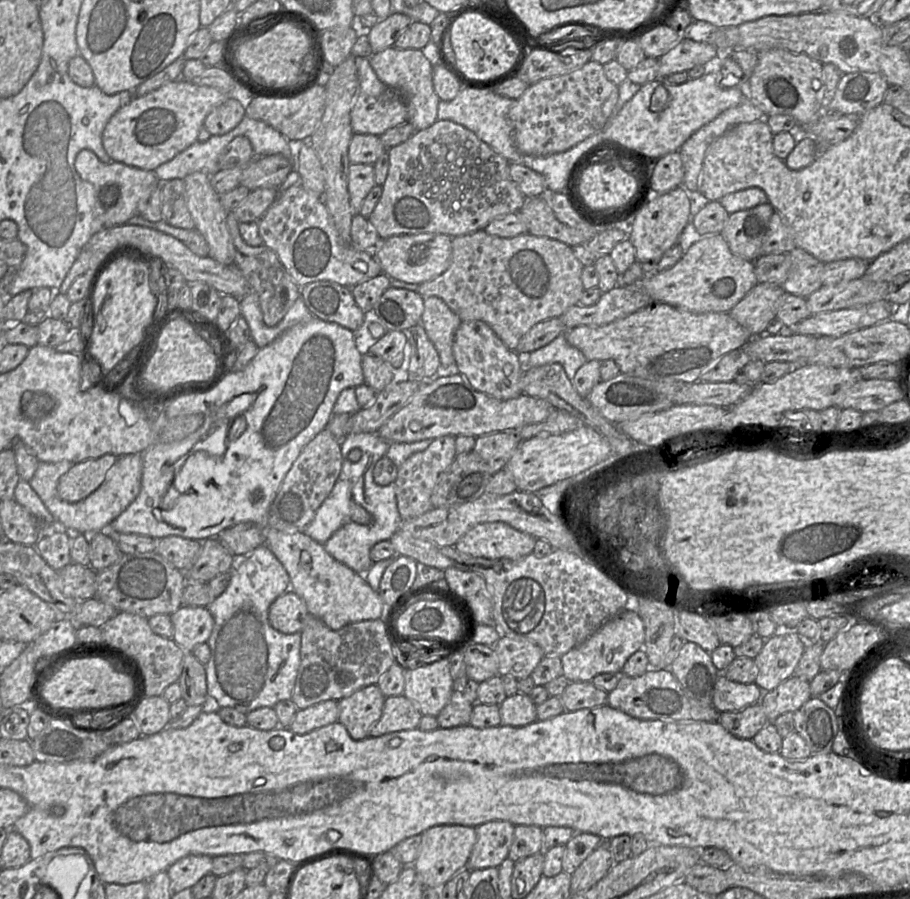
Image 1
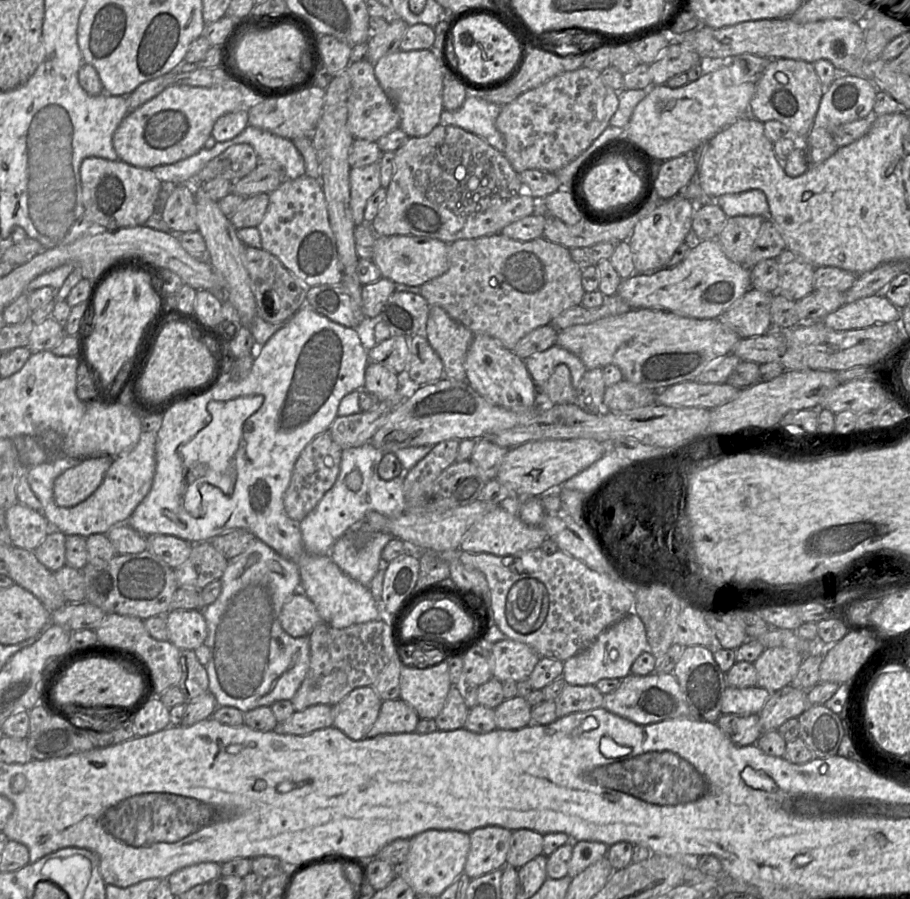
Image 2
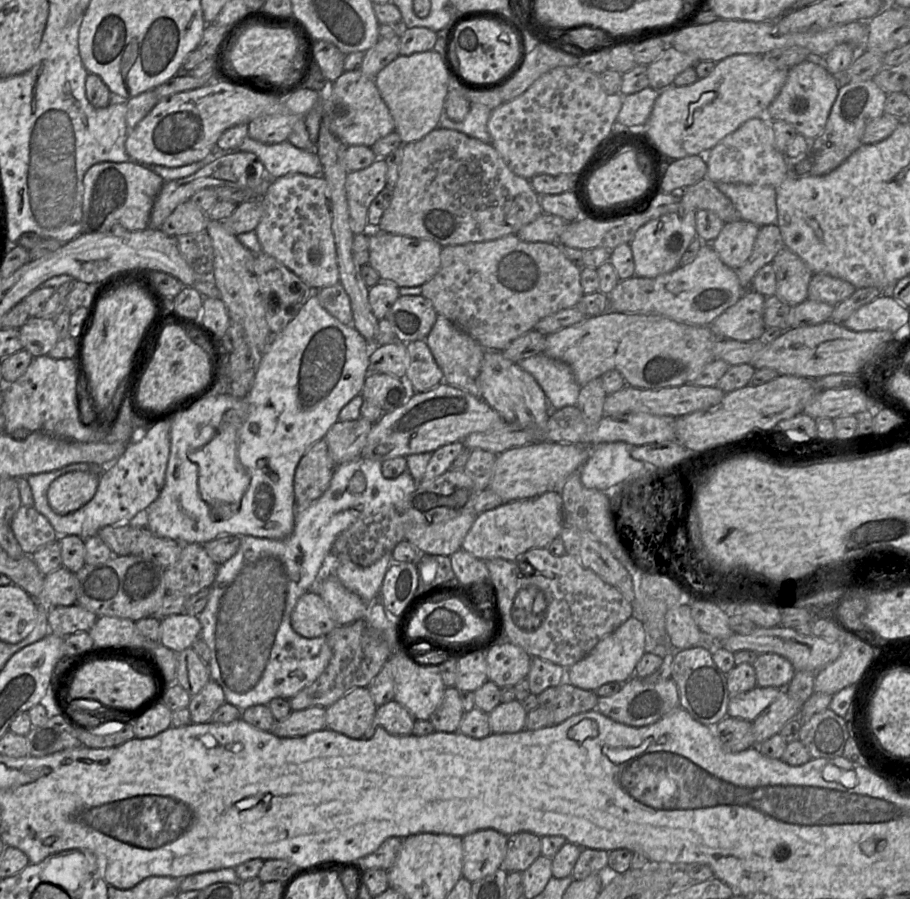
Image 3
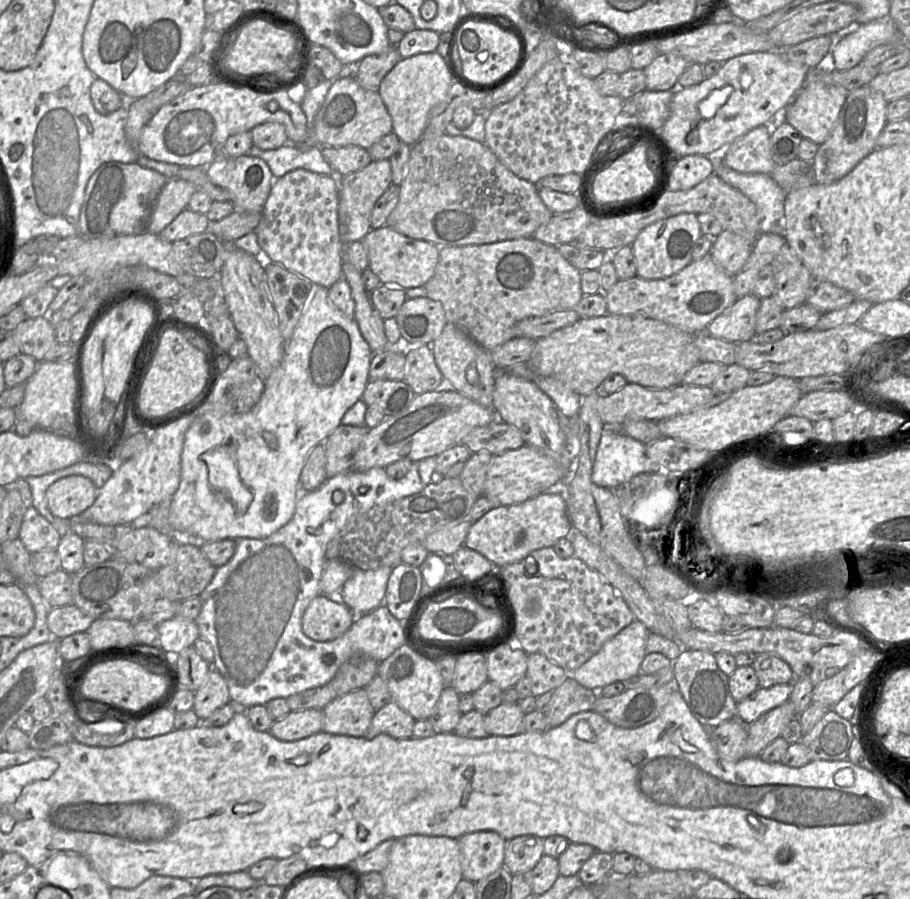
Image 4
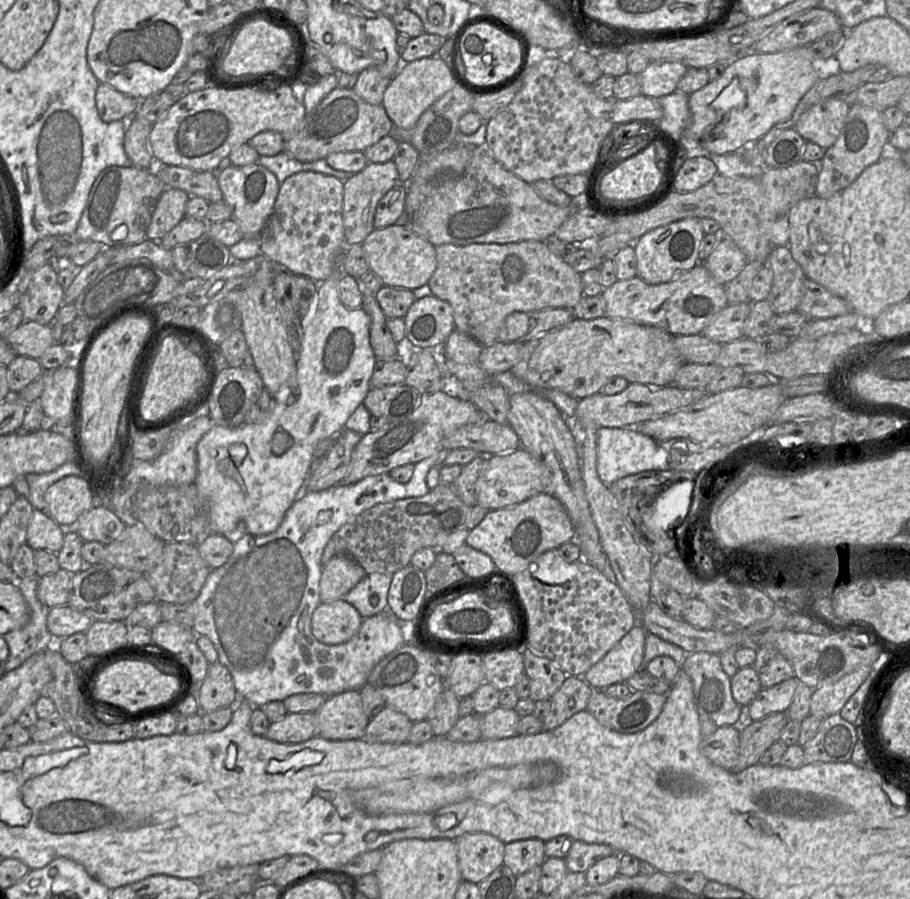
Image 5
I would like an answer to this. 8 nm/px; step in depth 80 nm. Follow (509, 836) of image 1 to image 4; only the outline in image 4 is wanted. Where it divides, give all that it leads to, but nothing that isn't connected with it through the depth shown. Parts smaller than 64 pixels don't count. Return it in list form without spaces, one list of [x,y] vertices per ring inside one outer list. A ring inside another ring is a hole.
[[[479,831],[458,839],[463,879],[477,883],[503,867],[506,840],[493,831]]]

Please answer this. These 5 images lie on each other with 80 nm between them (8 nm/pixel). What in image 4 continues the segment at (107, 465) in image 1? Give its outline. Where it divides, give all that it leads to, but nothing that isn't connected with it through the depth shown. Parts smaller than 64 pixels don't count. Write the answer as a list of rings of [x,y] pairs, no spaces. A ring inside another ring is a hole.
[[[70,475],[55,481],[46,491],[51,513],[61,519],[75,519],[96,500],[98,489],[82,475]]]

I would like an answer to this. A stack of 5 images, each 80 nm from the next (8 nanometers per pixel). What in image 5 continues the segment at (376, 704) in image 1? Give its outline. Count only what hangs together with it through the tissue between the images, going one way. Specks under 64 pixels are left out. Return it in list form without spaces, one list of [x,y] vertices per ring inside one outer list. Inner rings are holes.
[[[345,691],[327,698],[316,716],[318,736],[327,740],[364,739],[370,721],[360,691]]]

